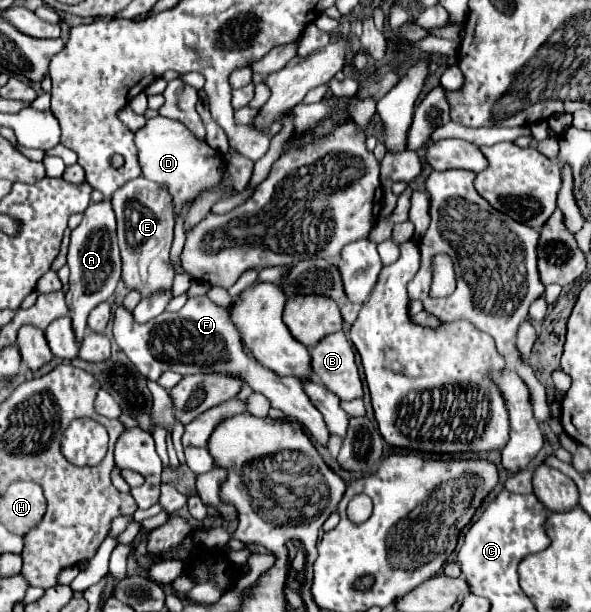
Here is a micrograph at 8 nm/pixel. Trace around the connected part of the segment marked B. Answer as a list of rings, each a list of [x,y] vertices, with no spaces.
[[[342,331],[320,339],[310,353],[312,373],[340,399],[362,397],[362,381],[356,367],[352,345]]]

